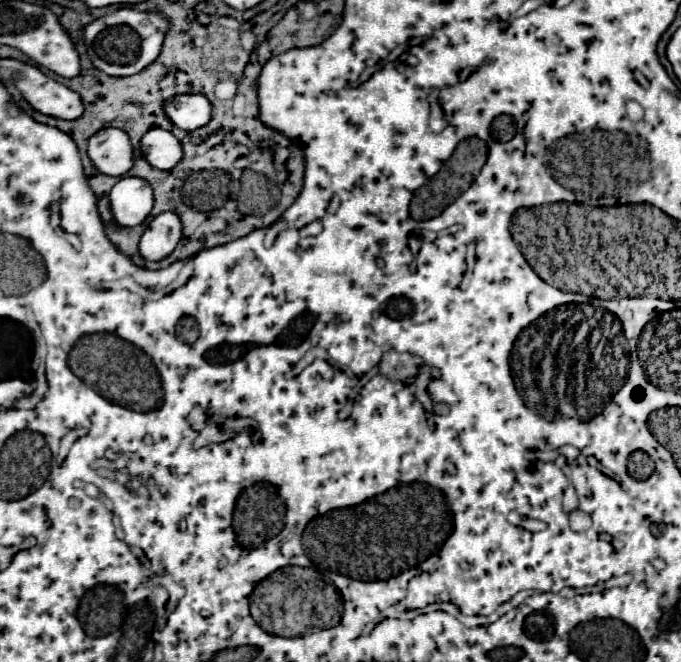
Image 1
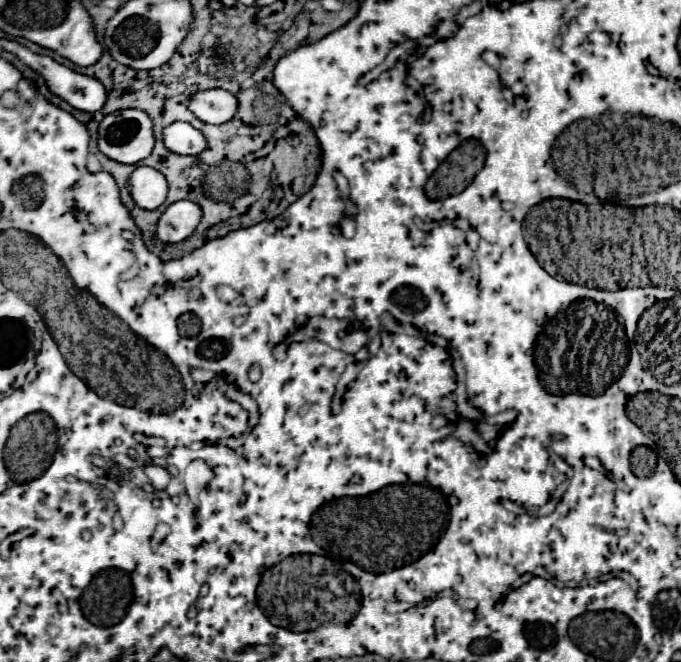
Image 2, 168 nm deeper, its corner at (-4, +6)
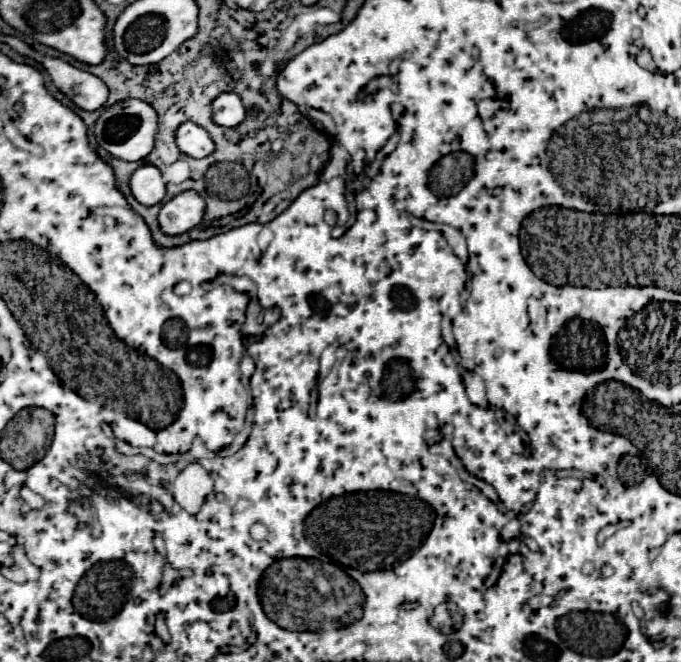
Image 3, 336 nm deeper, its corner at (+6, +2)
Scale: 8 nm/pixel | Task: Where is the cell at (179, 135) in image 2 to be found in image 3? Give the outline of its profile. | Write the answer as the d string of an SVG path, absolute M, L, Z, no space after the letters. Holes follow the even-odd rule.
M184 122L176 130L176 144L184 154L192 158L206 158L216 150L210 134L194 122Z

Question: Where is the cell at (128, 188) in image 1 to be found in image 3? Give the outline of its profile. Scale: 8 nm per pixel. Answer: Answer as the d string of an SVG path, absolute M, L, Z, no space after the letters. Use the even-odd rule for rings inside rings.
M140 166L130 178L130 190L134 198L144 206L160 204L164 198L164 178L156 166Z

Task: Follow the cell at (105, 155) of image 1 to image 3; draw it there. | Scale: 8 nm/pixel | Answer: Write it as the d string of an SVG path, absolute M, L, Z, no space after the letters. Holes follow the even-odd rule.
M138 98L122 100L122 102L108 106L94 126L94 136L96 136L98 144L104 150L108 150L112 156L116 156L120 160L128 160L128 162L144 160L152 152L156 132L158 132L156 110L148 102L138 100Z

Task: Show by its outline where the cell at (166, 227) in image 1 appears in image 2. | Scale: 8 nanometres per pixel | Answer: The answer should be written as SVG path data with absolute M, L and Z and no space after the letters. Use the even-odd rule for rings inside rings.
M188 200L174 202L160 216L156 226L156 238L162 244L176 244L186 240L200 222L200 206Z

